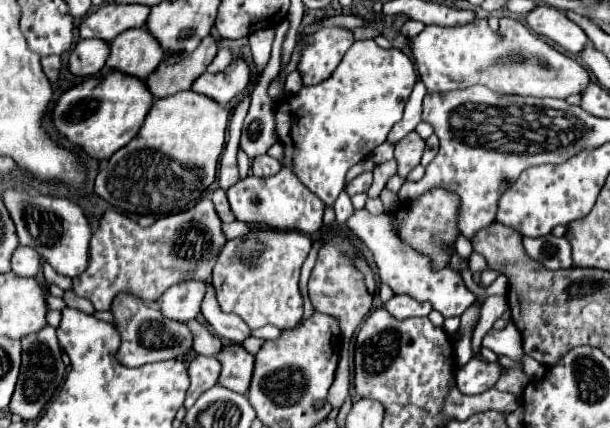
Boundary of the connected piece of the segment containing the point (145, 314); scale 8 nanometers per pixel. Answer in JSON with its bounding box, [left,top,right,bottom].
[113,294,193,366]

